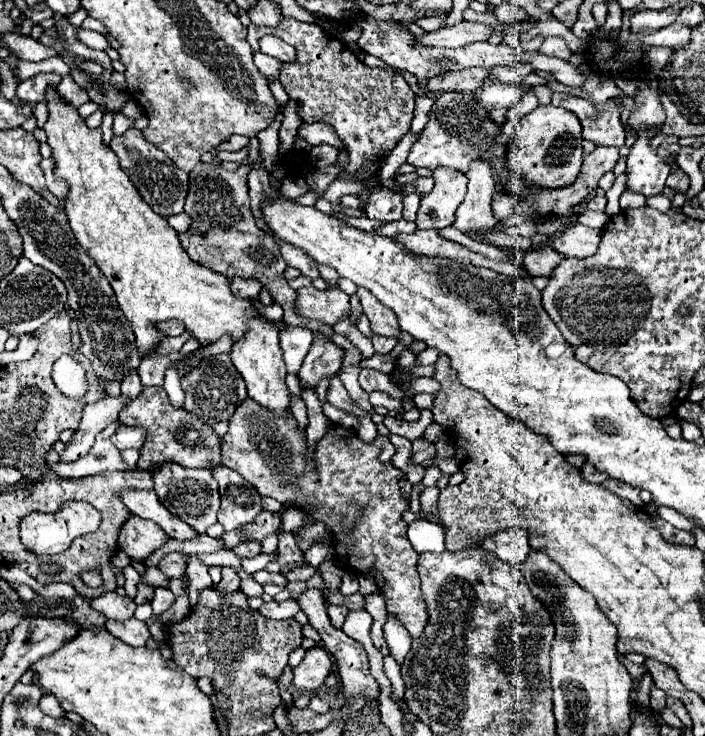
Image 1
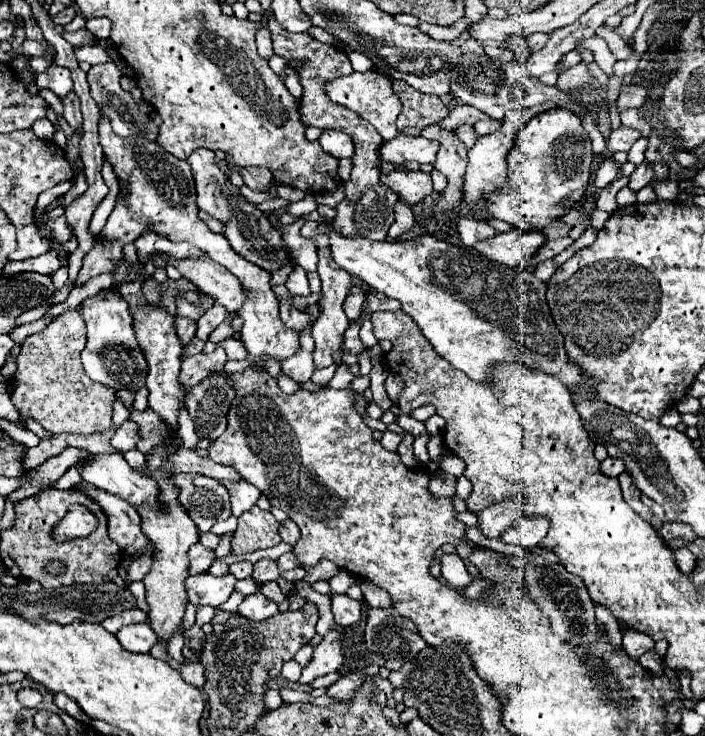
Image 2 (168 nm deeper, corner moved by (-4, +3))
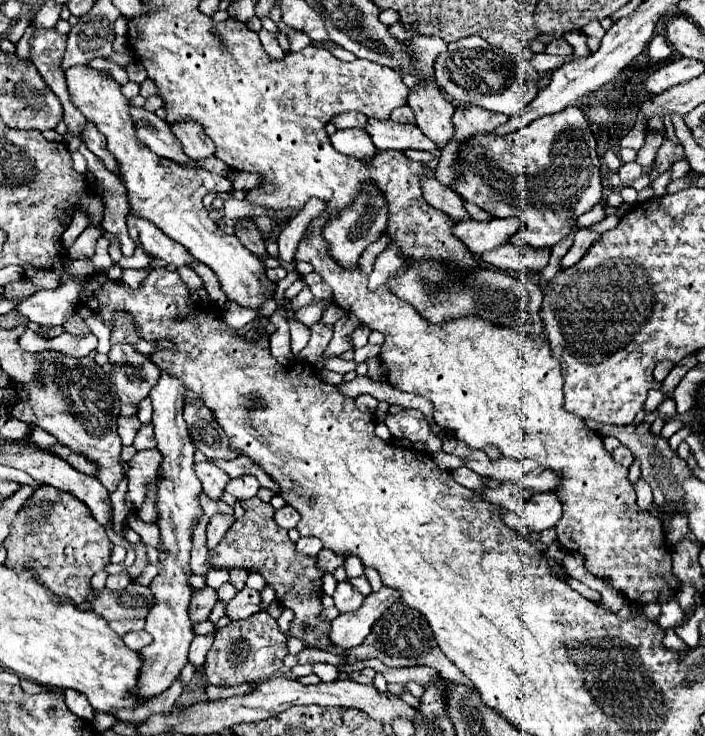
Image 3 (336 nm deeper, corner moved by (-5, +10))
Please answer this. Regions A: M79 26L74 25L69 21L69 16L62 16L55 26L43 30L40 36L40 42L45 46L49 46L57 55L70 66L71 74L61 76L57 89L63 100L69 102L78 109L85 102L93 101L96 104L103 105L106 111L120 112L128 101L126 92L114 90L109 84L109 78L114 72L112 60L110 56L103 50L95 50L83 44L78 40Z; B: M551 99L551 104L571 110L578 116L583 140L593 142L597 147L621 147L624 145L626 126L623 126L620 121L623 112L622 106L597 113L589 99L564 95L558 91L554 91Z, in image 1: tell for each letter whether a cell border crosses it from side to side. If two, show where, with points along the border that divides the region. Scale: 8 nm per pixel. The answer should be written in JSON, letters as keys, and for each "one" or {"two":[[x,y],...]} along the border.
{"A":{"two":[[71,74],[71,77],[87,93],[89,100]]},"B":"one"}

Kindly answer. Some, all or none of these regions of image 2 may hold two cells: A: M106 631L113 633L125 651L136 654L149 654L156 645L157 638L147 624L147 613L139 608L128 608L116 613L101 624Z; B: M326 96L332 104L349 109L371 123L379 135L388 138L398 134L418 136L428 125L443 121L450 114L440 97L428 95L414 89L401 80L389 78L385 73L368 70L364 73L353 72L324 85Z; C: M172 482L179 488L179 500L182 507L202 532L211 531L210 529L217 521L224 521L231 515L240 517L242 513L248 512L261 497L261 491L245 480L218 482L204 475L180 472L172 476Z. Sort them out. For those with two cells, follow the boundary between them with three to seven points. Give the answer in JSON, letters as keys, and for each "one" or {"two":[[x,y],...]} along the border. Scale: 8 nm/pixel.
{"A":{"two":[[146,622],[127,624],[114,635]]},"B":{"two":[[391,78],[391,88],[402,105],[395,120],[395,126],[399,133]]},"C":{"two":[[221,482],[228,491],[232,514]]}}

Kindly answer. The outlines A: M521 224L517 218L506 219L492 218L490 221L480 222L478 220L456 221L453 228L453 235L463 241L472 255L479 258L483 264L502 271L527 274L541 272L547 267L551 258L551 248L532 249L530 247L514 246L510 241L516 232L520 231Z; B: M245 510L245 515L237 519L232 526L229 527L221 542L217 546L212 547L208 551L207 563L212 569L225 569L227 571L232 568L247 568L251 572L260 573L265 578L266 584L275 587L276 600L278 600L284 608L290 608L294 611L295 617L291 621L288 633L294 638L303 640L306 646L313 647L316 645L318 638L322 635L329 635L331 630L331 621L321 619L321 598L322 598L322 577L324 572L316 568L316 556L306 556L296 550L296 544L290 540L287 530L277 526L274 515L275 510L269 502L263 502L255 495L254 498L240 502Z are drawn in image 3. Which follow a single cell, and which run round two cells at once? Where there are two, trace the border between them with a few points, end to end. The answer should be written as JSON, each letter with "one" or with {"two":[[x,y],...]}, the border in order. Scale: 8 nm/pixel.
{"A":{"two":[[510,241],[487,251],[479,258]]},"B":"one"}

